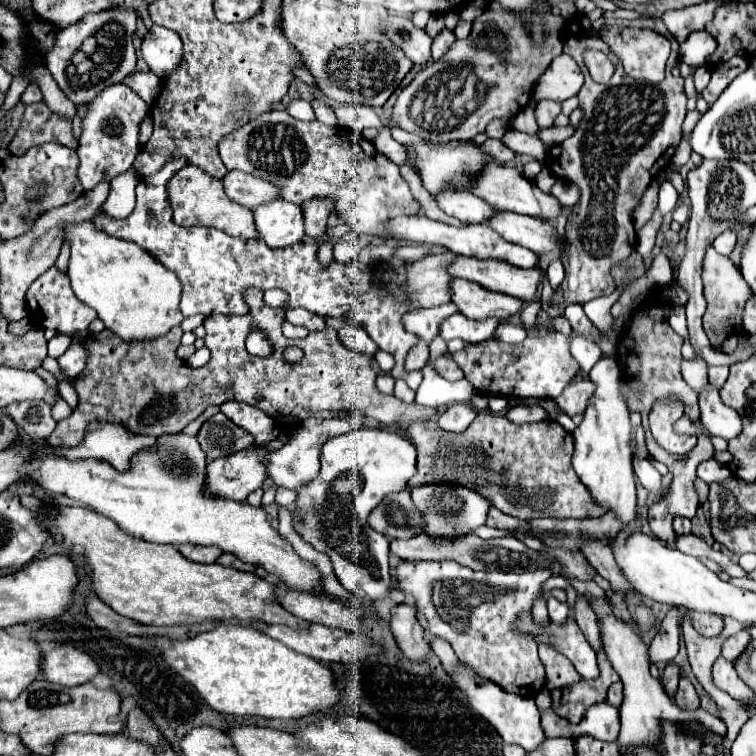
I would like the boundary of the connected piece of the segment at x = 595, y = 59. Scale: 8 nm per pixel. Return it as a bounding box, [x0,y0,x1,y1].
[583,50,615,84]

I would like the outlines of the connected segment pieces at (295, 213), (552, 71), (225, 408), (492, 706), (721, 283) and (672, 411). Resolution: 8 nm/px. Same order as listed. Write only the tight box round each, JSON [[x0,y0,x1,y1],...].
[[254,200,304,248],[532,54,584,102],[220,402,280,444],[452,664,546,752],[702,246,752,354],[650,400,695,454]]

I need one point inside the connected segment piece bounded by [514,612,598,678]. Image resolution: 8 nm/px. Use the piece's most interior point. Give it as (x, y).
(568, 639)

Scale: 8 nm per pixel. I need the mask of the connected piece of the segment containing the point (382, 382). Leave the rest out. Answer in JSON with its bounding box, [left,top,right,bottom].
[376,374,394,394]

